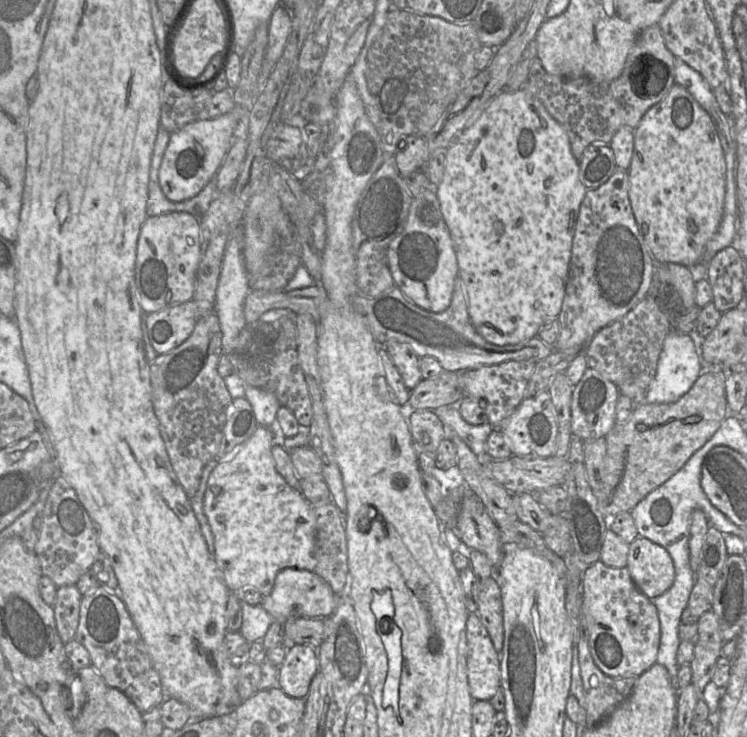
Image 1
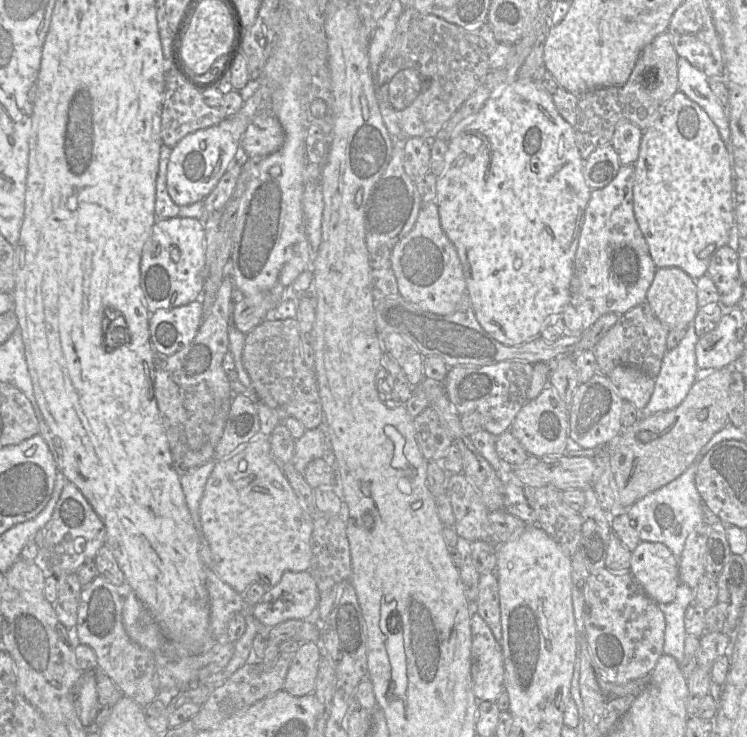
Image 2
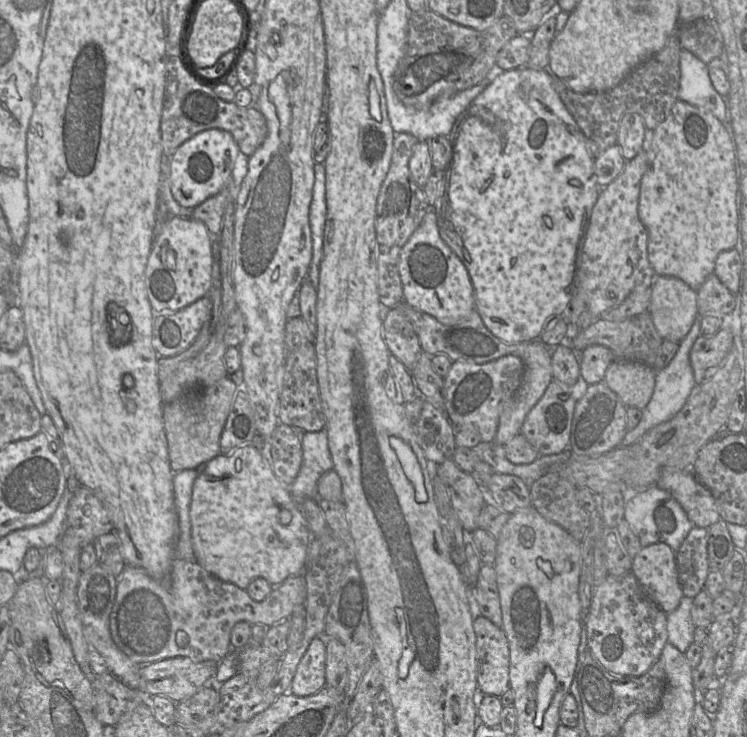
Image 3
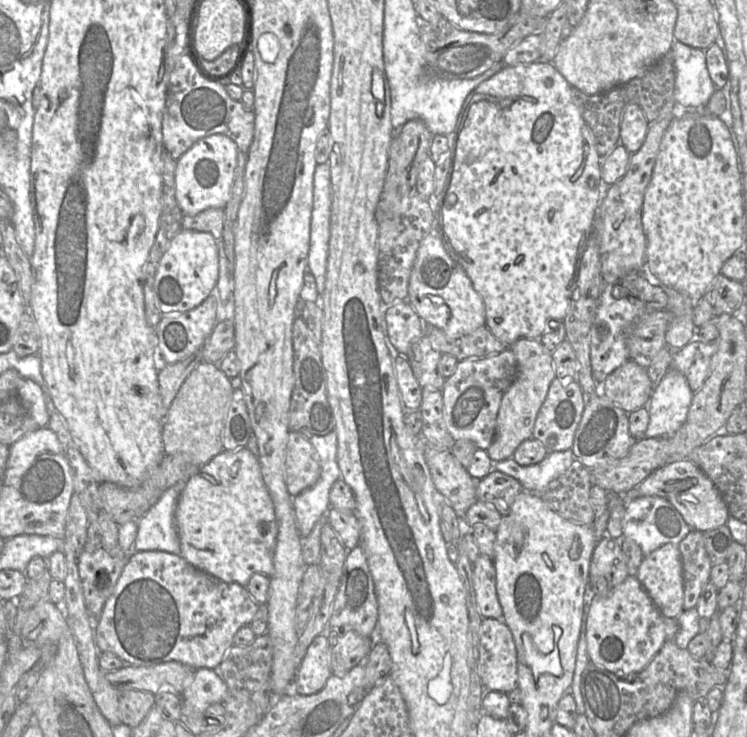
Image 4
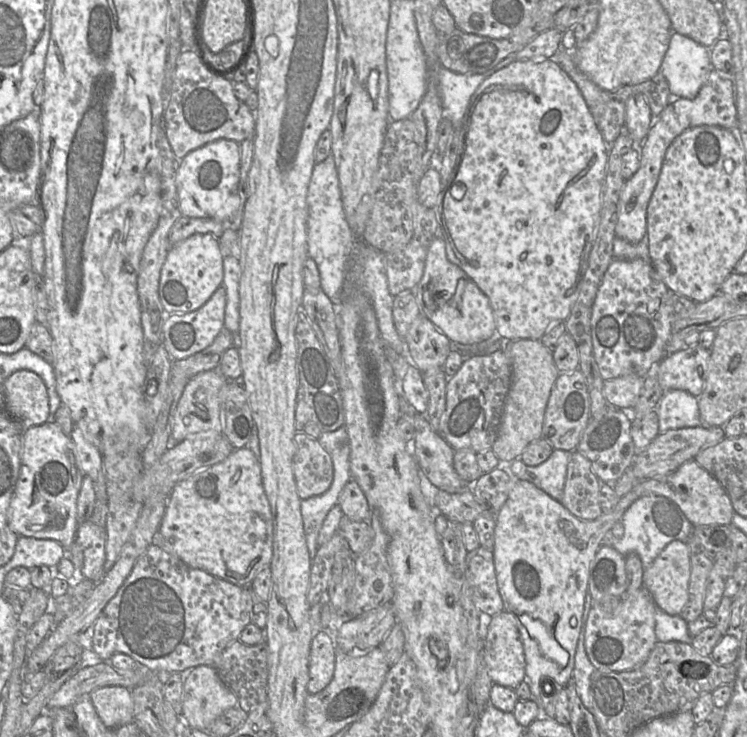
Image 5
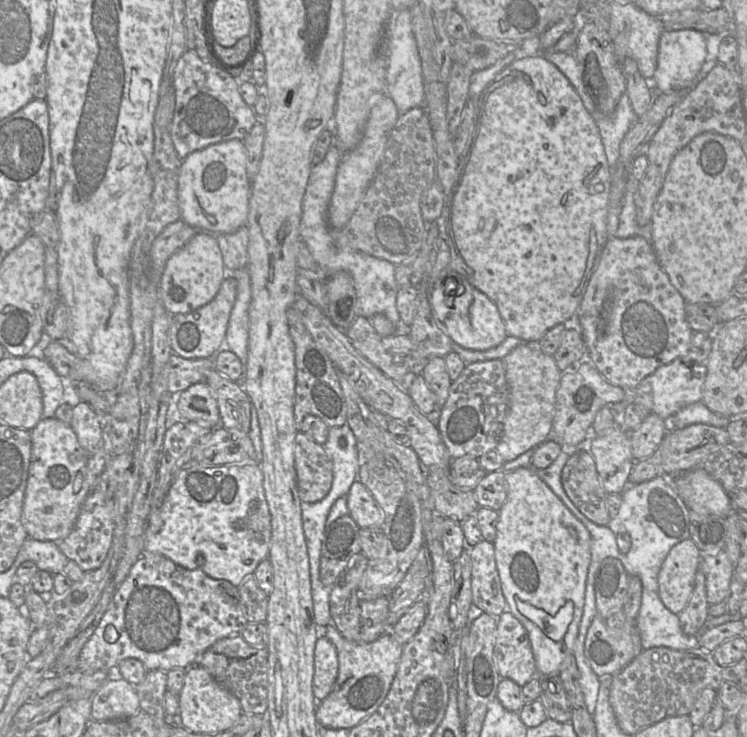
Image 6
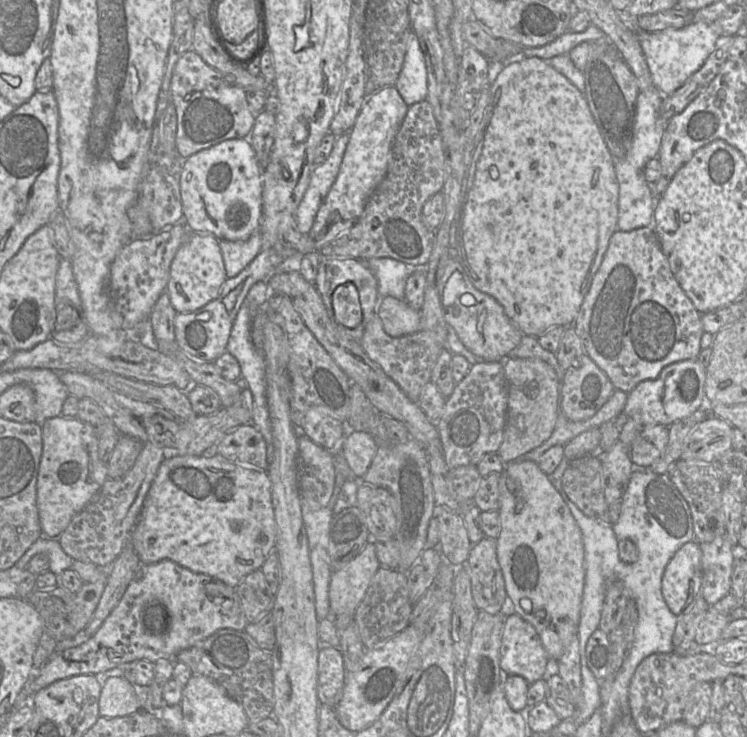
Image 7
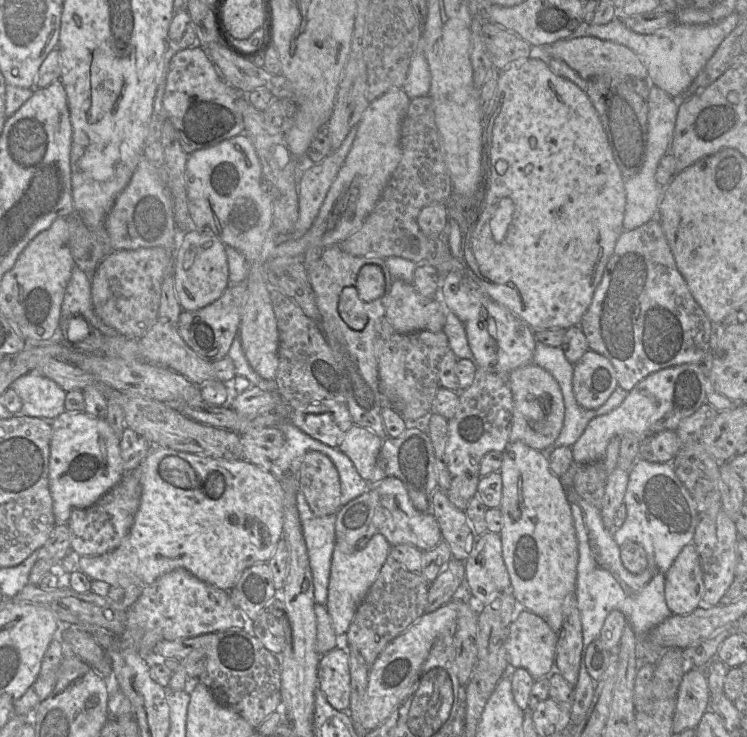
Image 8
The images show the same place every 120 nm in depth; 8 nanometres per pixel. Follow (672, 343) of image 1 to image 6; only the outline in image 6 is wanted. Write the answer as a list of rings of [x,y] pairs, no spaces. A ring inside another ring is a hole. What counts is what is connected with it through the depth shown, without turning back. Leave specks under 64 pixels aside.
[[[700,401],[682,408],[664,421],[666,423],[666,432],[669,432],[692,424],[707,424],[726,429],[729,419],[712,412]]]

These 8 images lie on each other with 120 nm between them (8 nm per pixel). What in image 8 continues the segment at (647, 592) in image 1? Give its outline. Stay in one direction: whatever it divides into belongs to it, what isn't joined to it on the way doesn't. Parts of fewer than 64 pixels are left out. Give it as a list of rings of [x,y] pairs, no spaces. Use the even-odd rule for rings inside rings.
[[[692,543],[685,545],[665,577],[665,600],[672,615],[686,615],[702,605],[704,594],[703,576],[697,550]]]

